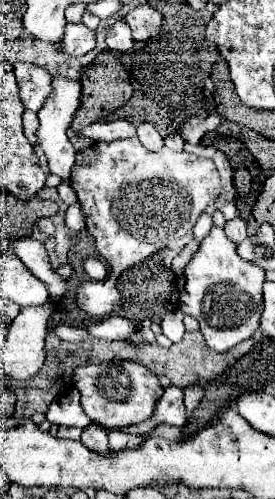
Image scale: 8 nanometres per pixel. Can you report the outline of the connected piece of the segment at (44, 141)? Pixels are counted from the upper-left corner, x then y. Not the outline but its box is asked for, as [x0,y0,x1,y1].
[35,76,81,180]

